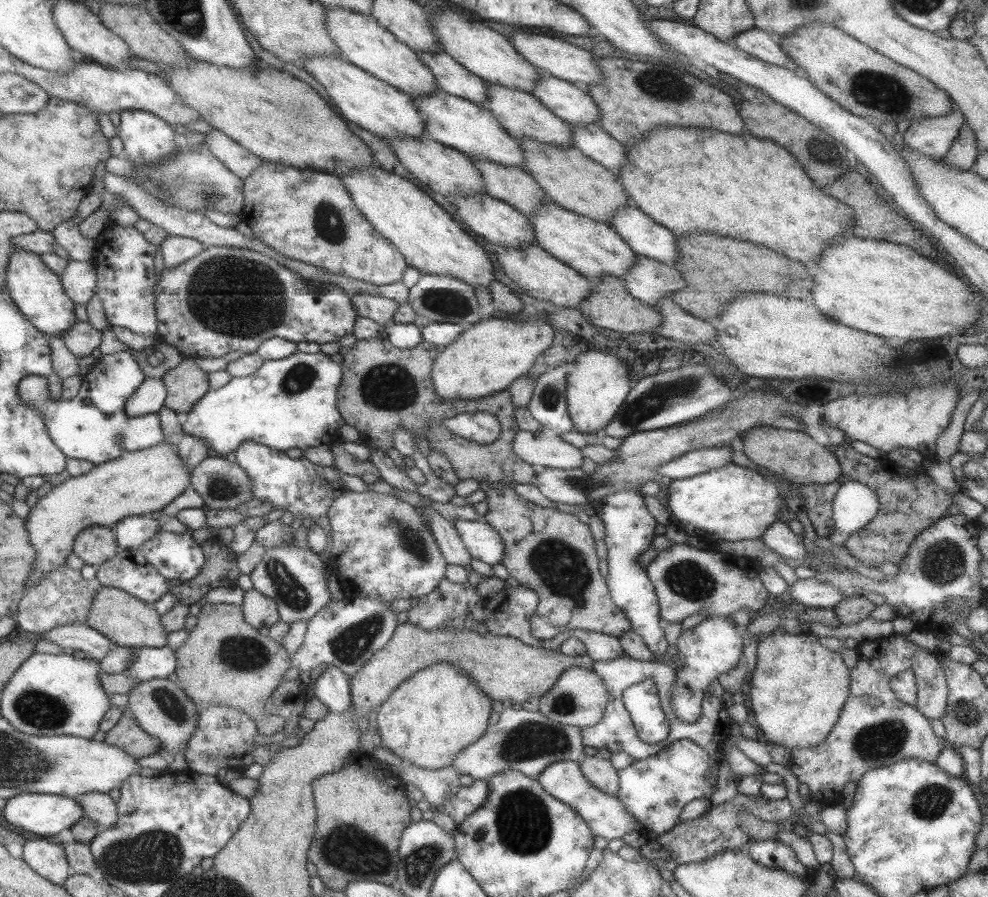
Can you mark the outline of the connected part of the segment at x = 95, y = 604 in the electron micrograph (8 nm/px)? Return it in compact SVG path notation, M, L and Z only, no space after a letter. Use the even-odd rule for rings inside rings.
M97 587L86 624L110 637L116 645L140 648L163 648L168 645L168 630L162 626L162 615L152 604L128 595L120 588Z

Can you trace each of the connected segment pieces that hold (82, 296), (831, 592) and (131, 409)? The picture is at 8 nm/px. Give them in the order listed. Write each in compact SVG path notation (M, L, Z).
M70 260L59 275L66 294L75 305L87 304L97 288L96 267L93 261Z
M815 578L798 579L792 586L789 586L790 597L796 603L802 603L806 607L819 609L836 607L842 600L847 600L839 589L815 580Z
M146 376L126 401L126 412L132 416L144 416L158 412L165 404L167 390L162 379Z

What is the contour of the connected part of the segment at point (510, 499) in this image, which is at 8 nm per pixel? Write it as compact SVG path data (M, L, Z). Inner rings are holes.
M509 483L492 485L485 493L489 510L483 520L503 539L505 554L501 564L522 587L538 594L539 603L530 618L530 628L536 639L546 642L572 628L616 637L632 630L626 615L611 600L607 578L600 574L596 541L589 524L581 522L574 514L542 507L520 497ZM558 604L568 606L572 613L569 623L559 627L550 620L550 613Z

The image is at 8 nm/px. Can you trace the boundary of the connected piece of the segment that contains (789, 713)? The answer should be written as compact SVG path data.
M778 627L758 642L758 659L750 698L765 742L789 749L824 743L850 694L851 672L839 653L825 648L812 632L799 635Z

